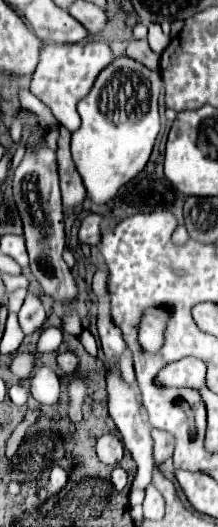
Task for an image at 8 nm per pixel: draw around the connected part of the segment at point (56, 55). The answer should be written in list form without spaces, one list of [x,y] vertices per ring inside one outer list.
[[[88,39],[70,45],[46,45],[32,75],[30,91],[50,107],[60,125],[64,125],[68,131],[76,131],[80,127],[76,103],[78,99],[82,99],[82,95],[86,95],[86,91],[90,91],[94,79],[98,77],[98,71],[102,71],[102,67],[106,67],[106,63],[110,63],[112,59],[112,49],[100,39]]]

